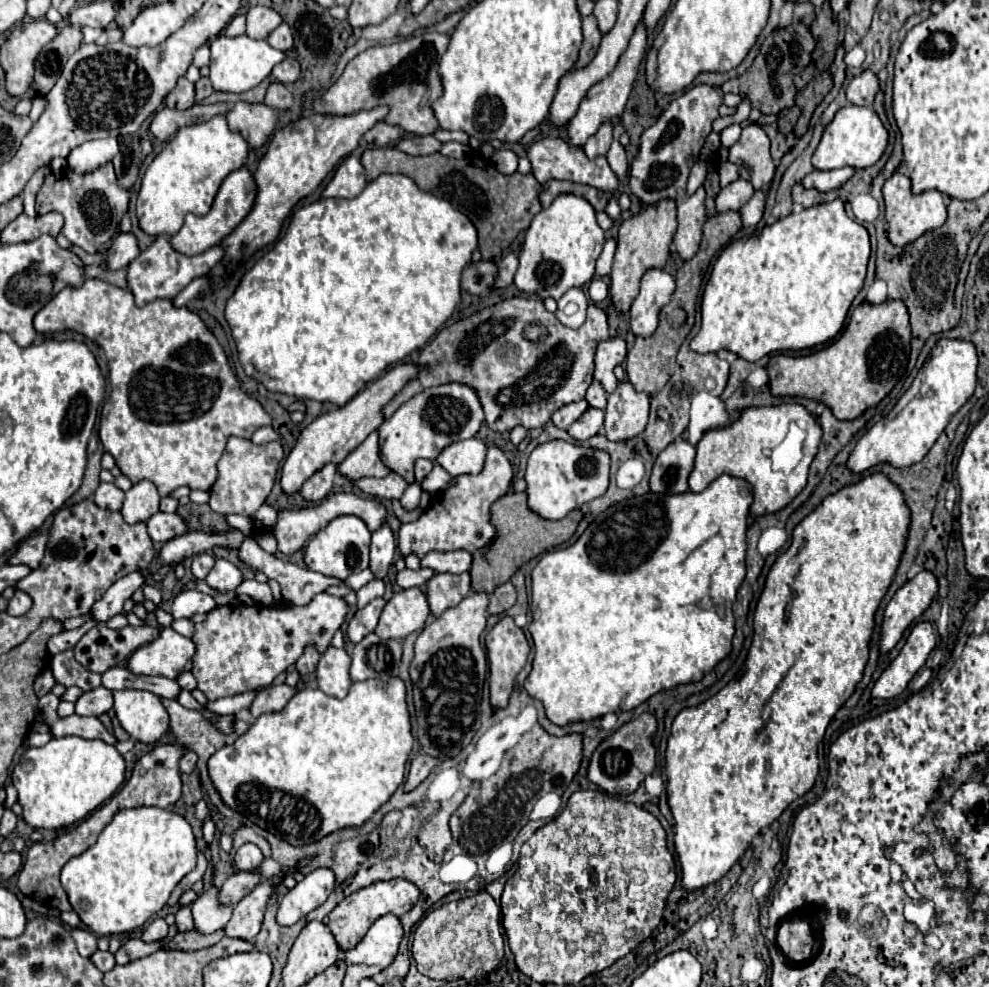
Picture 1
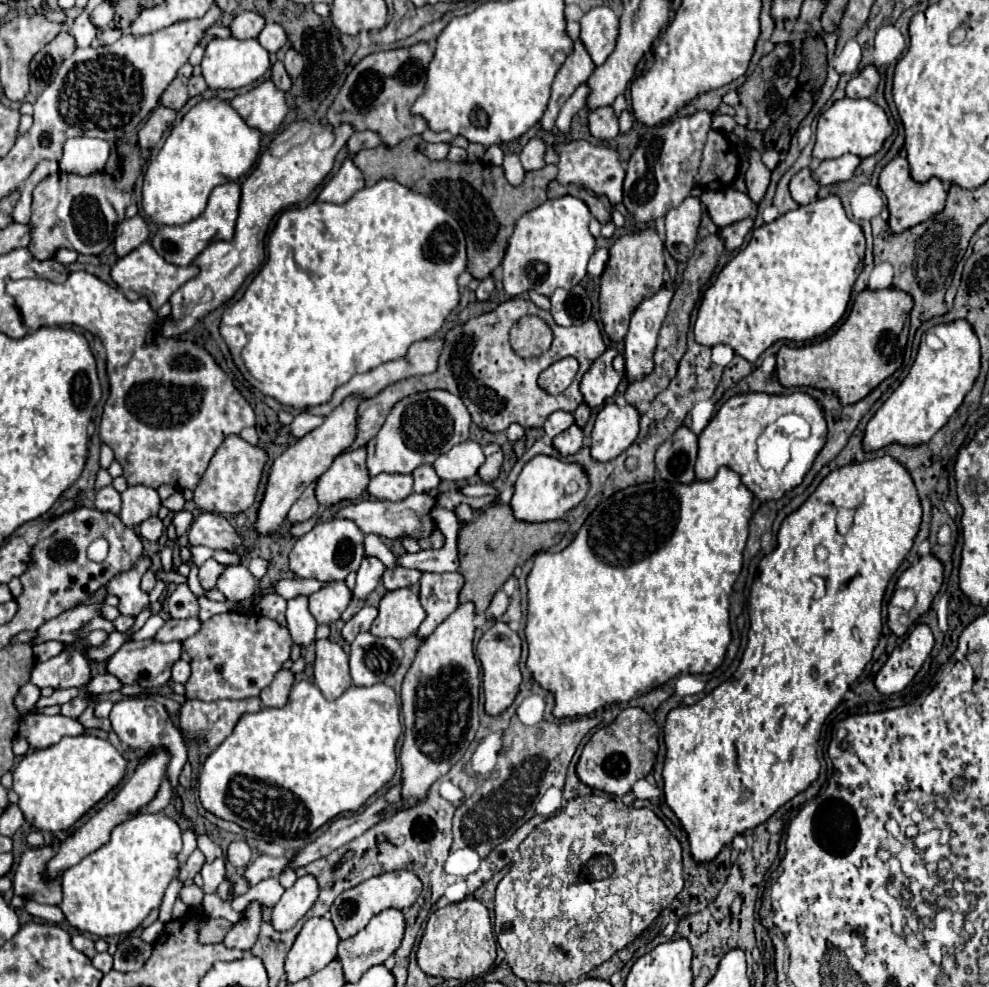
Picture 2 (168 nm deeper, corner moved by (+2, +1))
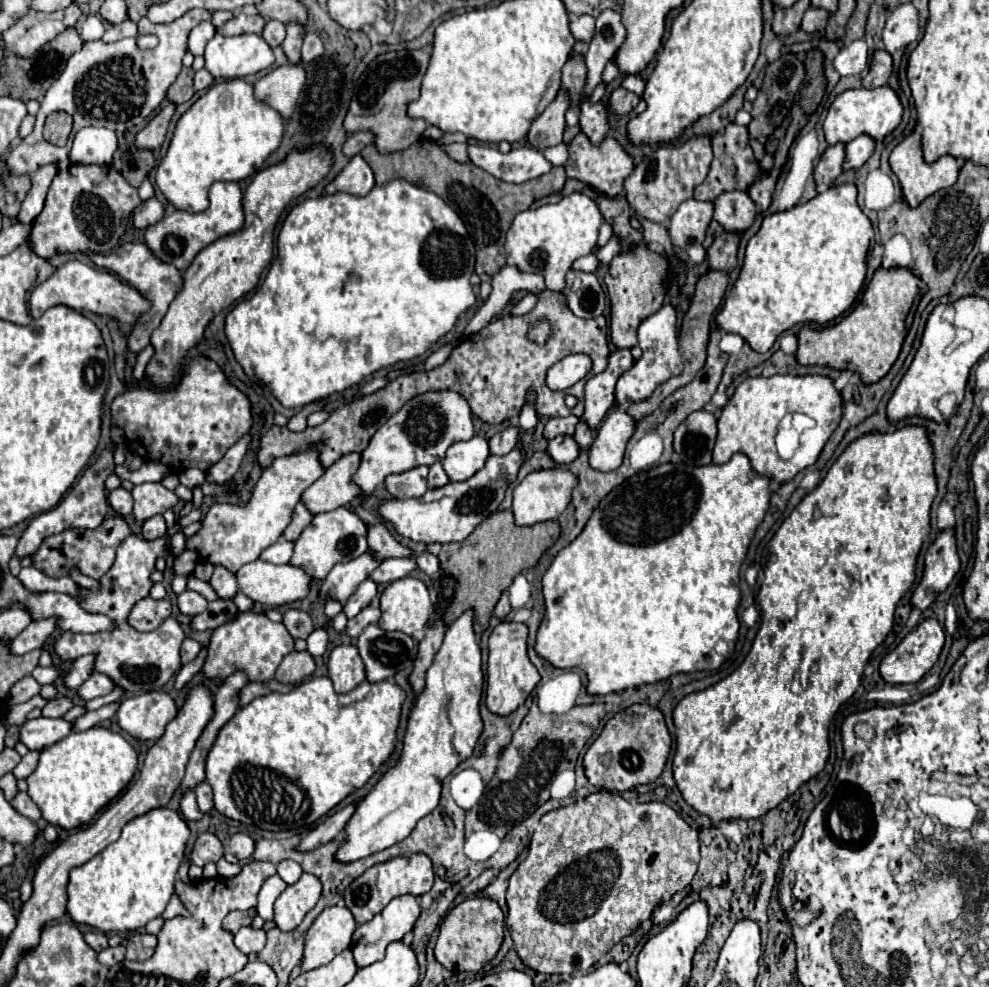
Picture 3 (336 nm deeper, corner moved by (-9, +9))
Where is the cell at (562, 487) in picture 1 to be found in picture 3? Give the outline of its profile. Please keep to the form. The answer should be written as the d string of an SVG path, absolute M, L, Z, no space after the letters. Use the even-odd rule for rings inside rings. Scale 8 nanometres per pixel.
M553 468L553 470L539 470L531 472L515 490L513 490L513 516L517 526L533 526L545 520L557 520L559 514L567 508L571 500L571 488L575 488L575 476L571 472Z

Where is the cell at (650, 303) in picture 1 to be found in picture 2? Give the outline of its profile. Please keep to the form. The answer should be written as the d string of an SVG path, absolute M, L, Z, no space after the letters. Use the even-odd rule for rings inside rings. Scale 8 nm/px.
M662 286L654 296L644 298L630 320L626 344L626 374L628 380L638 380L644 374L652 372L652 350L656 348L656 336L668 312L668 304L674 296L670 286Z

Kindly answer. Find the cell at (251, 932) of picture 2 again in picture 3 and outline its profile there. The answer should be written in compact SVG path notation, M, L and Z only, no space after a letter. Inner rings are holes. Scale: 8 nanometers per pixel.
M251 926L241 928L235 934L235 946L247 956L261 952L265 946L265 930L253 930Z

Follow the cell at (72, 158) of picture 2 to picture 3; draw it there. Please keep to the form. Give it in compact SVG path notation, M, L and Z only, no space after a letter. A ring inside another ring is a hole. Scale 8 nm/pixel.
M87 126L75 134L69 160L73 164L111 164L115 150L117 150L115 132L107 128Z

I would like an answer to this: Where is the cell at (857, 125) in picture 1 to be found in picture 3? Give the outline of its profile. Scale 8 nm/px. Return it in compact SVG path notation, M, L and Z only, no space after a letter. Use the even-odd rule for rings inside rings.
M879 86L873 90L867 90L867 88L845 90L843 94L839 94L833 100L833 104L829 106L827 118L823 122L823 132L825 132L827 144L851 142L859 134L869 134L873 140L881 140L899 126L901 116L903 116L901 108L903 106L901 106L899 96L889 86Z

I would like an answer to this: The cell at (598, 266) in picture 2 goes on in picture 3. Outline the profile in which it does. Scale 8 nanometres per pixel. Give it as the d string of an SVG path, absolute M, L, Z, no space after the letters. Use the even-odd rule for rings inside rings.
M589 254L589 256L583 256L579 260L573 262L571 270L583 270L583 272L595 272L597 270L597 256L595 254Z

